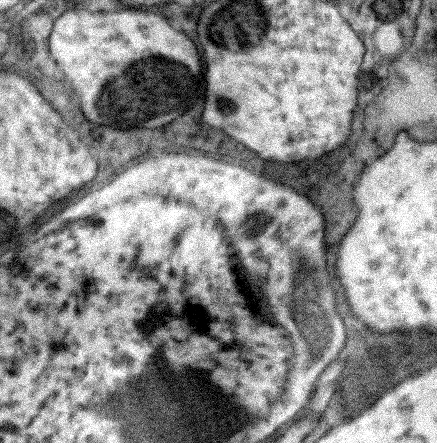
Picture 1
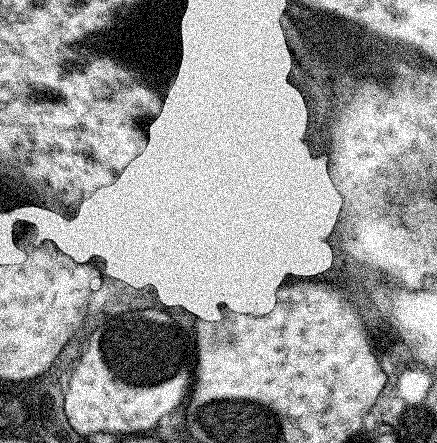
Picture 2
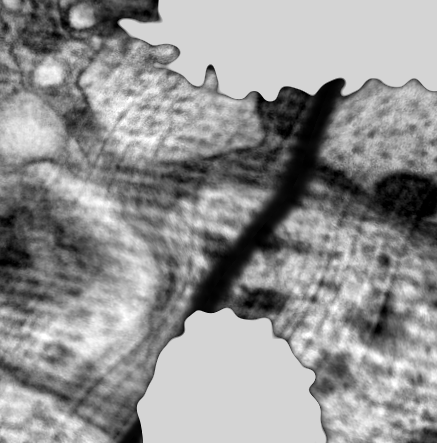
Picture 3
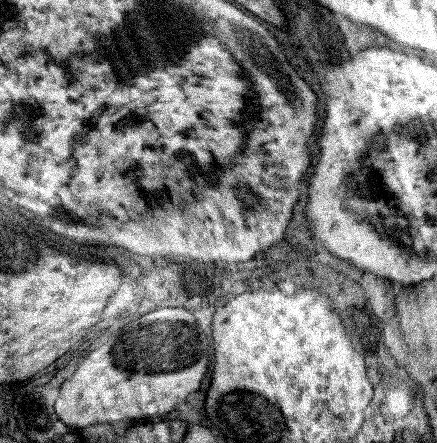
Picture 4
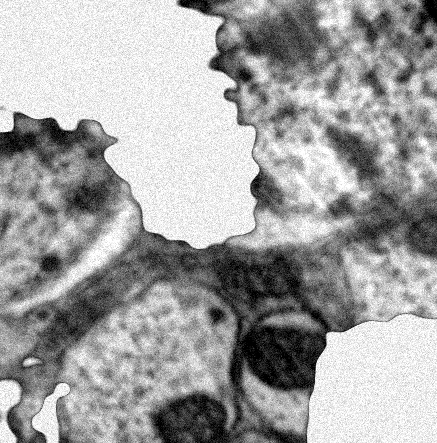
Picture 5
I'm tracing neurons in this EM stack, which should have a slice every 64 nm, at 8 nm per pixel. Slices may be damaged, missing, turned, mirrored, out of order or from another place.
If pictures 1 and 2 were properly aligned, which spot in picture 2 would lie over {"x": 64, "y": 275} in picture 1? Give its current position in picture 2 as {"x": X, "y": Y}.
{"x": 67, "y": 158}

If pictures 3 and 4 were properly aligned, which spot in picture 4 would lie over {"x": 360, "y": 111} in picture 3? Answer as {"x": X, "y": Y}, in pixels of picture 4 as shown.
{"x": 61, "y": 326}

